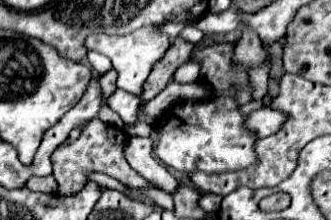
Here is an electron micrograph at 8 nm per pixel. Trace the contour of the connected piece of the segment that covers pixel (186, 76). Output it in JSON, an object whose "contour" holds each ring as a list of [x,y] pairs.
{"contour":[[[189,60],[187,64],[181,66],[181,70],[175,72],[175,82],[195,82],[199,78],[199,72],[201,72],[199,66],[201,64],[197,60],[193,60],[193,62]]]}

